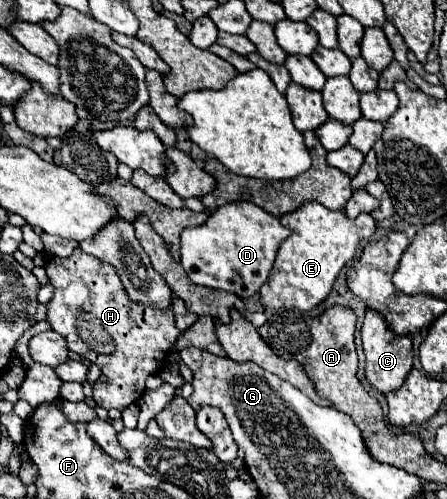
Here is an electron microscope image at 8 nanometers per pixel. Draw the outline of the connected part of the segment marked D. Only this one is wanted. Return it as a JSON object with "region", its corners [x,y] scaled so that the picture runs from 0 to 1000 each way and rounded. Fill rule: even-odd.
{"region":[[[557,403],[508,407],[481,419],[463,447],[418,455],[405,467],[405,531],[432,567],[517,583],[535,595],[562,595],[597,563],[620,499],[642,471],[647,459],[584,415]]]}

